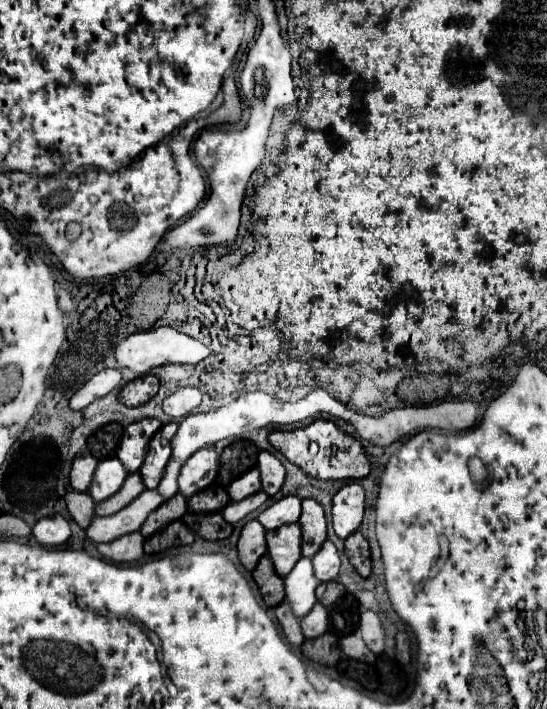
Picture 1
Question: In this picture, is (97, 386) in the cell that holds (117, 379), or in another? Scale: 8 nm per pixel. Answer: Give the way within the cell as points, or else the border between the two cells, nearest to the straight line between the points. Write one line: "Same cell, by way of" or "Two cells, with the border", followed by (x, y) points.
Same cell, by way of (107, 381)

